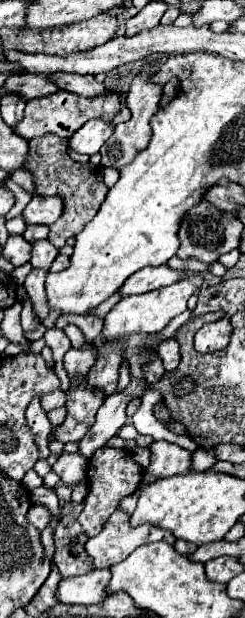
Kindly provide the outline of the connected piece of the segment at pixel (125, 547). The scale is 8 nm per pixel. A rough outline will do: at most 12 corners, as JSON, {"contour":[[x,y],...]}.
{"contour":[[116,509],[86,543],[96,567],[124,561],[152,541],[152,525],[130,525]]}

